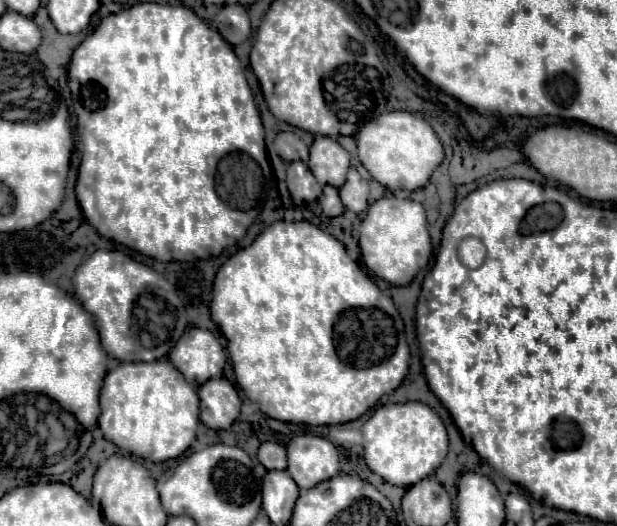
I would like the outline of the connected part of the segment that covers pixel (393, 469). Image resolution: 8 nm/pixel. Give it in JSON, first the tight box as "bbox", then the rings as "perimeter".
{"bbox":[362,403,448,487],"perimeter":[[[422,403],[382,405],[362,427],[364,461],[384,481],[400,487],[410,487],[424,477],[430,477],[448,453],[448,435],[440,417]]]}

